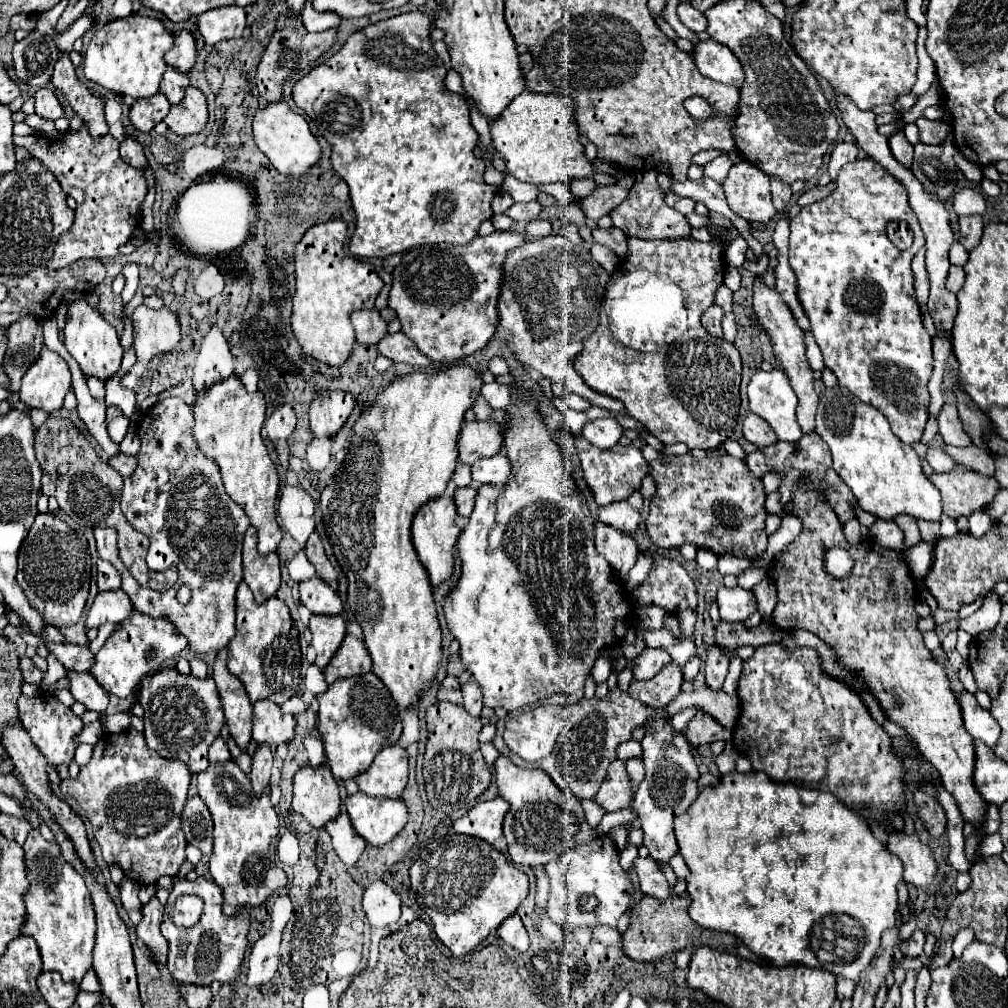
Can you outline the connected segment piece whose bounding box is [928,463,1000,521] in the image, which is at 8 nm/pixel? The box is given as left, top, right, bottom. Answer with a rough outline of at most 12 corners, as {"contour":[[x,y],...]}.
{"contour":[[956,463],[928,477],[950,519],[984,511],[1000,485]]}

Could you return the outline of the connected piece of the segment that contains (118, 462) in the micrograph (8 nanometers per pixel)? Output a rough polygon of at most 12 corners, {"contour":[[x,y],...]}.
{"contour":[[116,455],[108,461],[122,477],[132,475],[136,457]]}

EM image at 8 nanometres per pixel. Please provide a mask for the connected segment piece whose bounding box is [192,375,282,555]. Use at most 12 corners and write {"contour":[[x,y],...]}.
{"contour":[[240,377],[194,405],[192,435],[258,531],[282,539],[278,473],[260,437],[264,395]]}

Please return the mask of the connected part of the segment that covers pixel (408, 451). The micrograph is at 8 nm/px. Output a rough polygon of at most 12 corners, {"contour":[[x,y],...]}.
{"contour":[[470,365],[396,377],[320,511],[398,709],[442,633],[410,525],[458,463]]}

